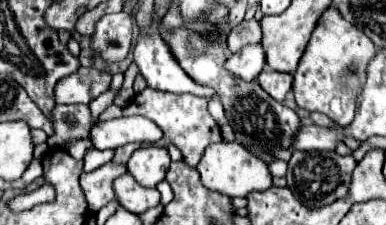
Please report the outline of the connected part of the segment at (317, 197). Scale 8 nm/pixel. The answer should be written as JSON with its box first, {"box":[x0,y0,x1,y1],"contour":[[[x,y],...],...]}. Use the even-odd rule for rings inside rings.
{"box":[286,150,356,208],"contour":[[[296,150],[288,162],[286,180],[288,180],[288,188],[292,190],[292,194],[306,208],[322,208],[348,194],[350,176],[354,168],[356,168],[356,160],[352,156],[340,156],[328,150],[312,150],[312,152]]]}

